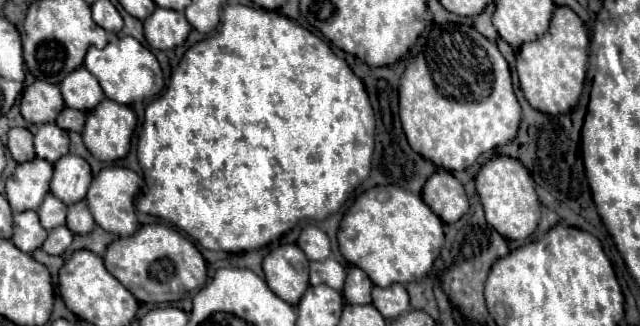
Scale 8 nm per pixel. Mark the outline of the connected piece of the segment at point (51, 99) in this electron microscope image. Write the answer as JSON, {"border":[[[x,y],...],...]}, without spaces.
{"border":[[[35,81],[23,91],[21,115],[31,123],[53,123],[63,109],[63,97],[57,85]]]}

